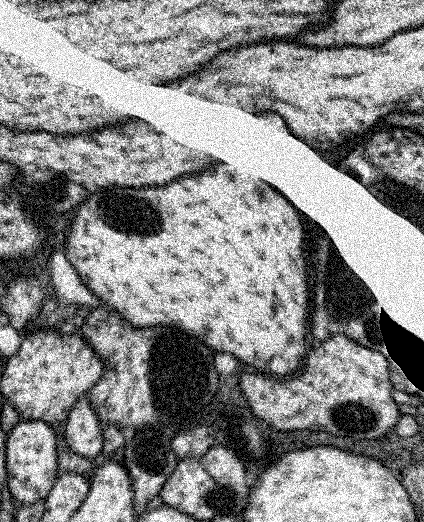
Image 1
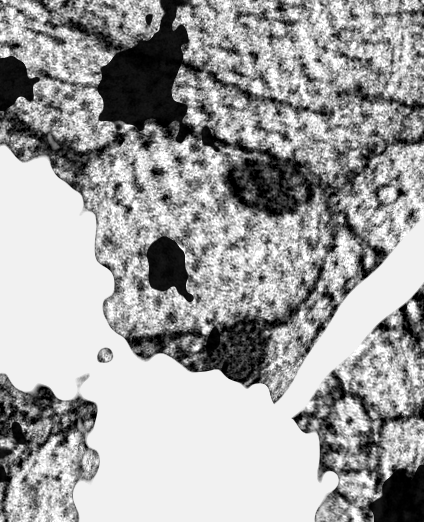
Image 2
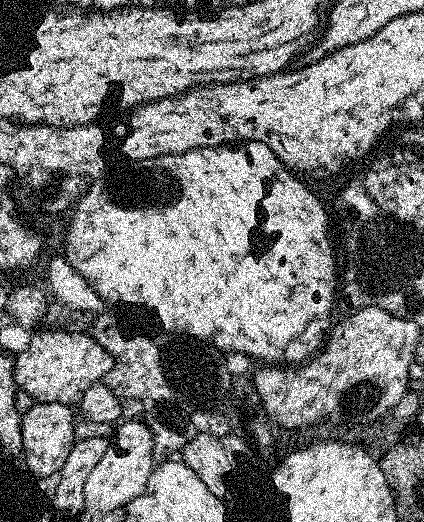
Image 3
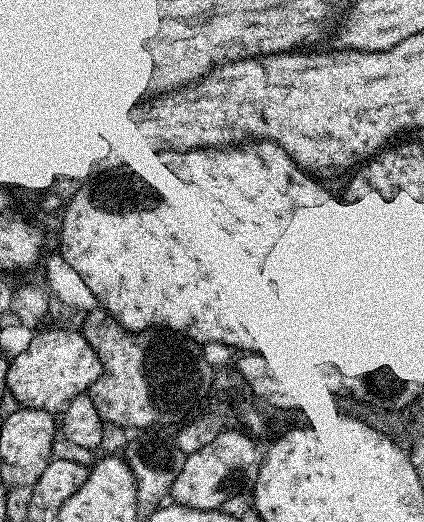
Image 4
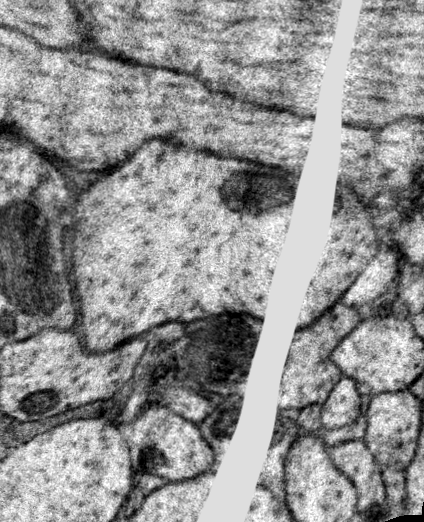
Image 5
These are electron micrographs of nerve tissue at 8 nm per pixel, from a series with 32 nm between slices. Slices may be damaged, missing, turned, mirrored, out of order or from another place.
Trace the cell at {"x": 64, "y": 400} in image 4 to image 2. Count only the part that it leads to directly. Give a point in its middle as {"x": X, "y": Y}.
{"x": 390, "y": 375}

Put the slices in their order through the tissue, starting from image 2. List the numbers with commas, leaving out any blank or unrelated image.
2, 5, 4, 3, 1

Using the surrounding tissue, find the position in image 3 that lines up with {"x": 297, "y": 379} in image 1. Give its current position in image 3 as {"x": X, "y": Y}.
{"x": 314, "y": 361}

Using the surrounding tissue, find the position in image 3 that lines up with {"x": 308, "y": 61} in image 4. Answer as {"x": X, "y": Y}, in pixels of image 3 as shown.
{"x": 303, "y": 73}

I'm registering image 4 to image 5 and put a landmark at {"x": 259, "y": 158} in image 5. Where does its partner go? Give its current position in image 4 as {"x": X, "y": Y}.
{"x": 118, "y": 162}

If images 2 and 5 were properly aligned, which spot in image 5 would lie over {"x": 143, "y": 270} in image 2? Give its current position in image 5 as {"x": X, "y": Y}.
{"x": 141, "y": 276}

